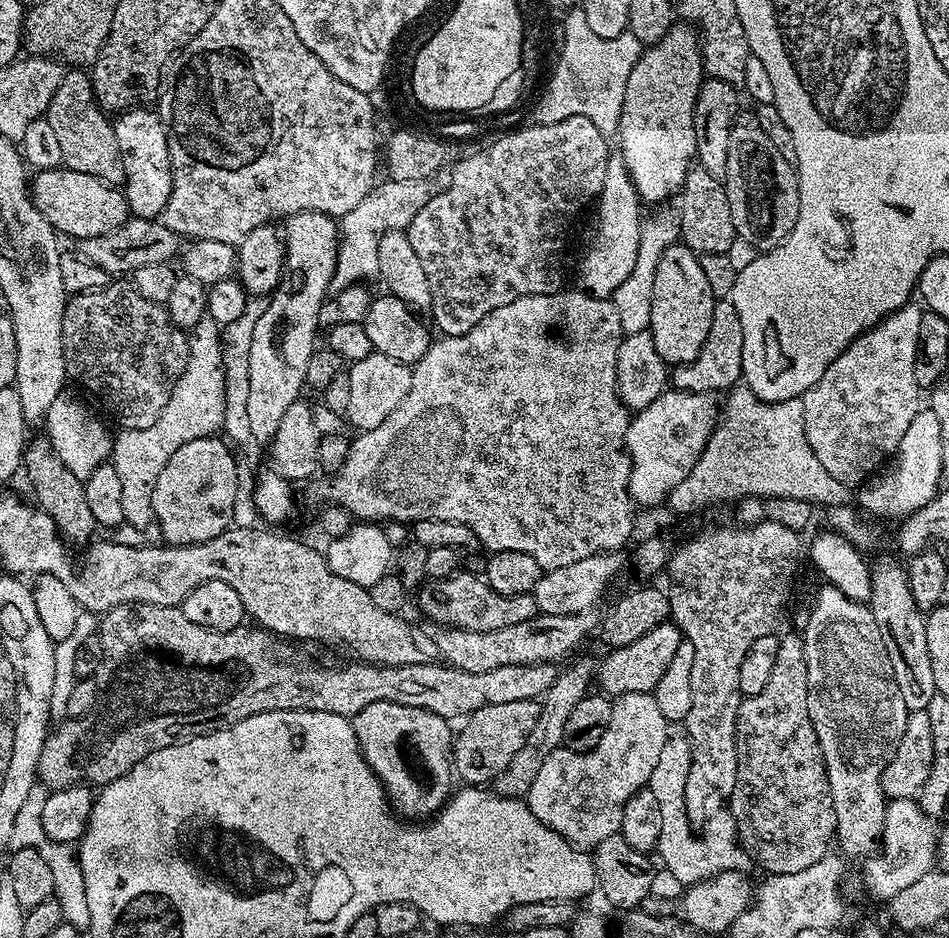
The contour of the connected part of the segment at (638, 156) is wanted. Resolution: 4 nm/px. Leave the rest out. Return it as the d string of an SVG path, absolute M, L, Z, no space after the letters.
M684 22L673 26L657 44L645 47L634 70L630 70L618 129L618 141L620 140L618 155L624 159L626 170L645 205L657 206L671 201L683 186L688 171L694 167L696 160L694 106L700 93L700 85L705 79L701 41L698 39L695 27Z

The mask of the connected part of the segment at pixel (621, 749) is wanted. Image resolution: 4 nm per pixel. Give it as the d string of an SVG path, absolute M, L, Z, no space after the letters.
M639 692L615 697L610 726L606 726L606 734L602 734L596 748L591 748L588 752L571 752L562 746L554 750L554 754L550 754L546 762L542 762L542 767L534 778L534 786L530 786L526 797L528 809L534 814L534 818L538 818L538 822L566 838L566 842L576 848L595 849L597 844L619 833L622 810L629 798L647 785L654 766L658 765L662 746L666 746L669 740L668 728L670 722L662 714L662 710L658 710L658 702L653 693Z

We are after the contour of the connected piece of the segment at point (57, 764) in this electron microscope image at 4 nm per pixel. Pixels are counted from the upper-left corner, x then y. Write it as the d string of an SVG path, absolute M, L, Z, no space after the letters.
M120 604L103 613L98 620L102 666L98 666L94 677L96 701L87 714L61 721L57 730L55 727L44 740L36 767L39 783L49 791L80 783L100 786L109 777L115 778L121 772L128 772L142 762L142 758L154 754L154 750L162 750L185 738L229 728L242 722L242 718L274 710L310 710L351 718L366 710L370 702L398 702L398 706L418 706L438 714L443 720L456 722L487 704L543 697L558 671L555 663L500 666L498 670L486 670L486 674L470 674L440 662L407 664L401 668L351 662L345 668L323 668L300 656L288 657L286 649L272 645L273 633L259 626L248 627L241 626L229 632L206 630L202 626L194 626L194 622L186 618L183 607Z

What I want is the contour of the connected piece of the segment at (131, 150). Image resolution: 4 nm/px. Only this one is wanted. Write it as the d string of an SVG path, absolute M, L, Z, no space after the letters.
M147 107L129 108L115 117L114 127L118 150L124 154L122 191L132 216L147 220L163 217L166 202L172 193L172 167L168 153L168 129L155 111Z

